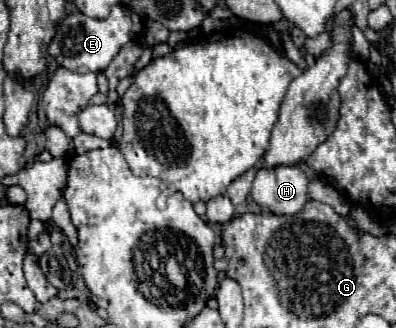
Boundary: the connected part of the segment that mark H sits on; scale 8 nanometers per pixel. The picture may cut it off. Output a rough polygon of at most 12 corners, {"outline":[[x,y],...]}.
{"outline":[[297,166],[257,170],[253,200],[273,214],[307,204],[307,176]]}

